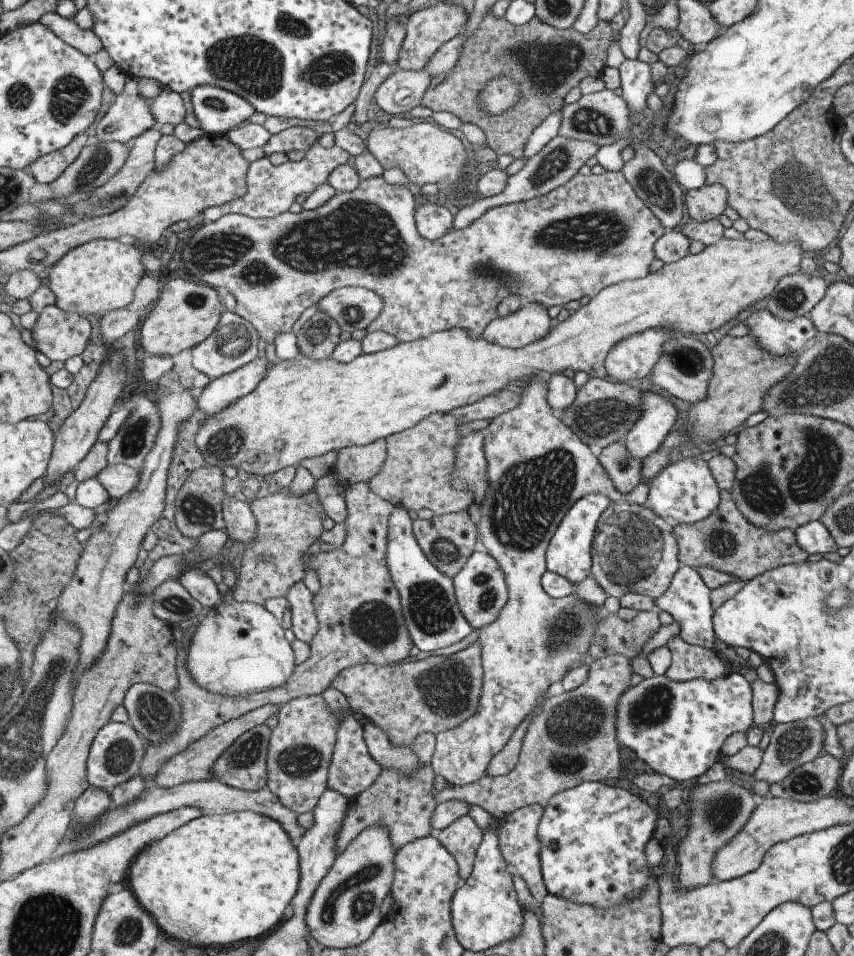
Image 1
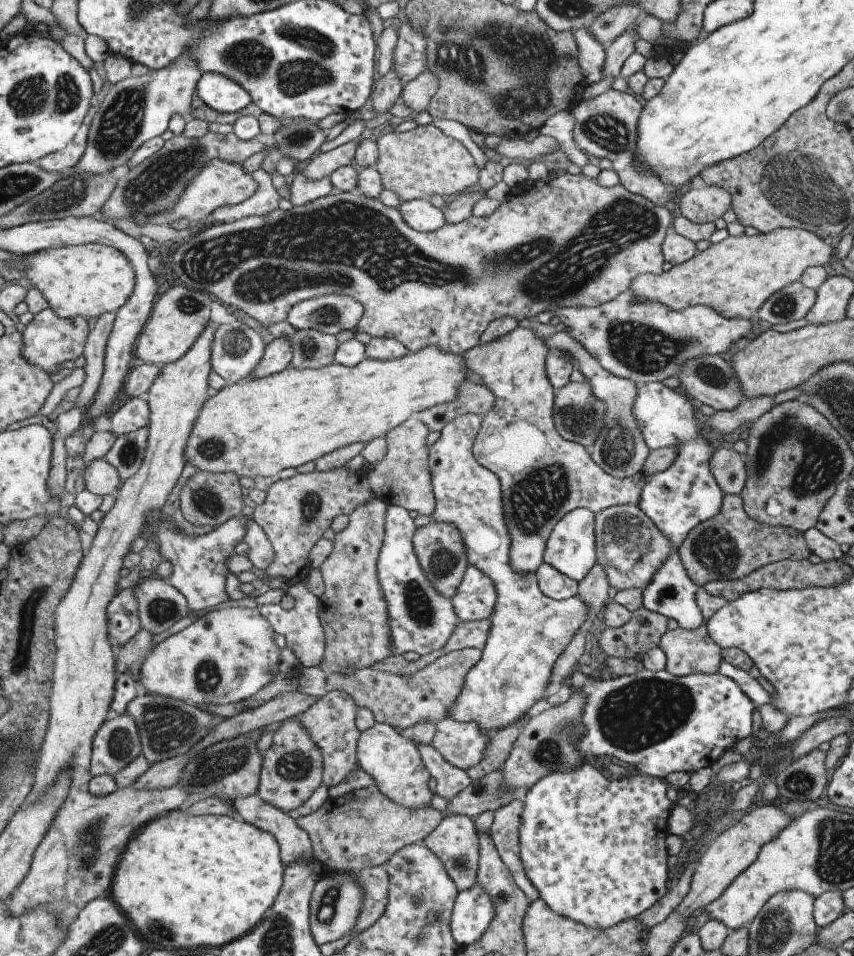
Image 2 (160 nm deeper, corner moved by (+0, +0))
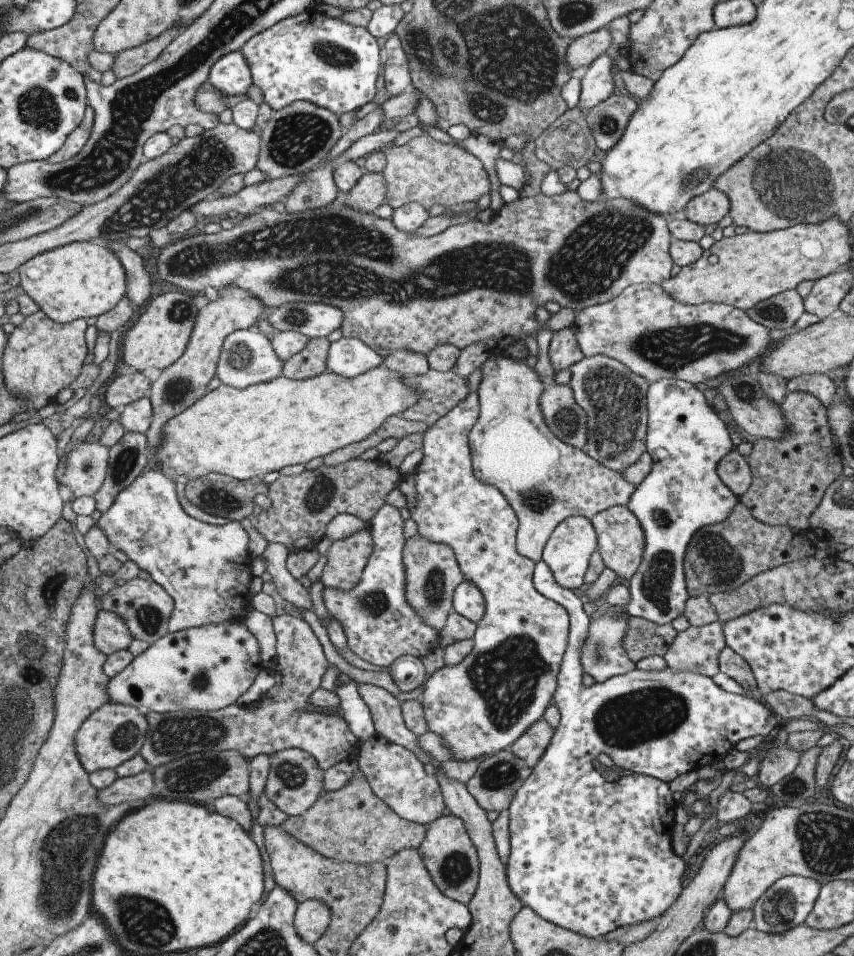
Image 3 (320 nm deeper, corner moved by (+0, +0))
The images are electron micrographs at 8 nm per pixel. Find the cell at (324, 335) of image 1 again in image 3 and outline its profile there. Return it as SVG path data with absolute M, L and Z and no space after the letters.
M326 338L309 339L305 346L282 364L281 376L289 380L308 379L325 372Z

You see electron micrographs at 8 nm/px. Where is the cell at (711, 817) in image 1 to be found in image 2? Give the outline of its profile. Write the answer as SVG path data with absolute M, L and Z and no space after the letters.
M694 865L687 867L677 883L673 885L672 889L667 890L662 899L659 899L647 910L640 912L639 915L634 917L634 920L641 923L647 930L663 922L668 917L668 914L683 900L685 893L688 891L690 876L694 869L692 866Z

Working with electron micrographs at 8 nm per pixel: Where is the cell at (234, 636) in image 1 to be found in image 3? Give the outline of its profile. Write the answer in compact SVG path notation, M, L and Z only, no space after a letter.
M242 620L227 621L218 625L191 627L174 633L166 632L142 653L134 656L123 670L109 678L105 692L109 703L133 707L144 716L148 712L163 714L174 710L216 711L235 704L260 670L255 638L247 632Z

